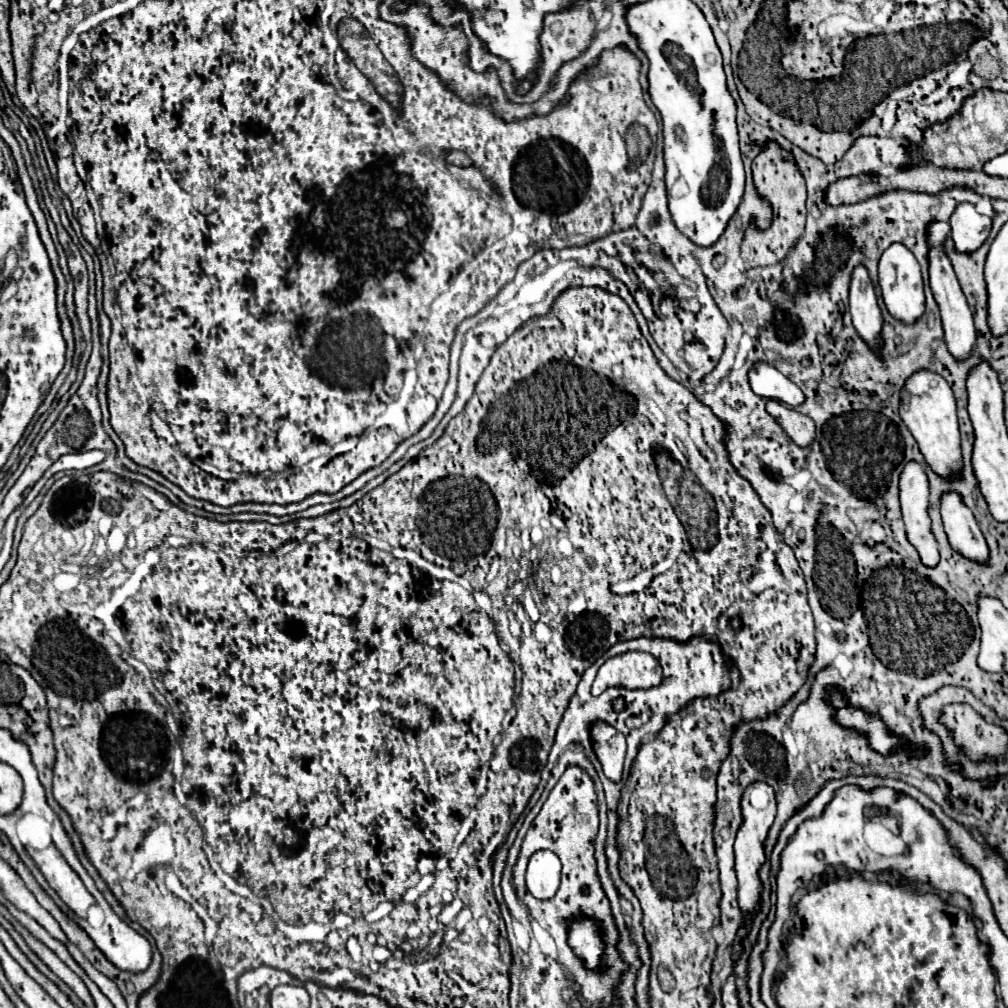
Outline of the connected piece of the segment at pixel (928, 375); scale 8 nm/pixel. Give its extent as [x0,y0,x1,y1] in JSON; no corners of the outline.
[900,372,962,478]

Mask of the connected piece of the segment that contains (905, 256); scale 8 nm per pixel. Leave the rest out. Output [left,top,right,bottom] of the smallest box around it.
[878,244,926,324]

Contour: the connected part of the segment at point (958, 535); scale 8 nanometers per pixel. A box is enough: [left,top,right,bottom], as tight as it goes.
[942,492,990,564]

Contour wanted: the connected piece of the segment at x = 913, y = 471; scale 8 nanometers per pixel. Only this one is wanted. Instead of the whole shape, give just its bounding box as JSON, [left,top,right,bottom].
[900,462,940,568]

